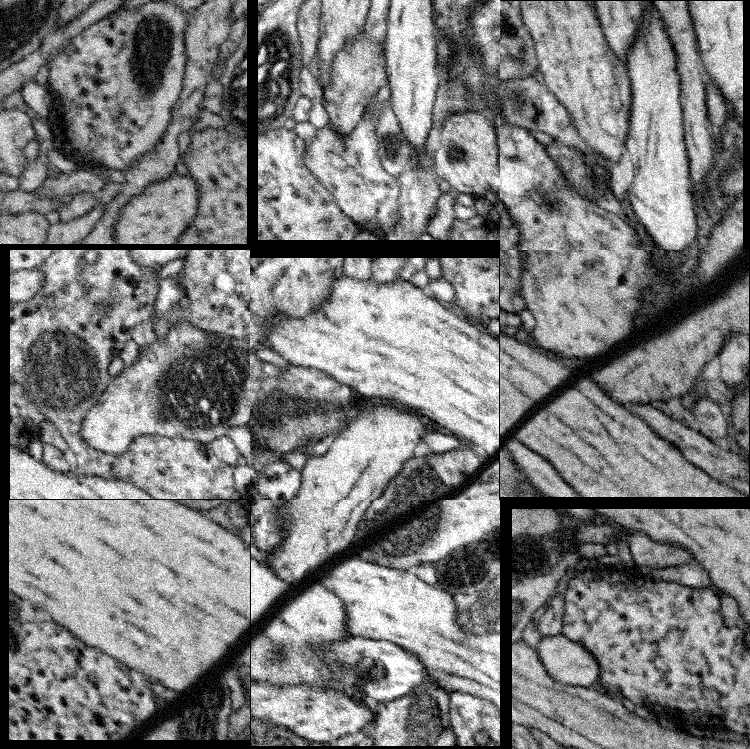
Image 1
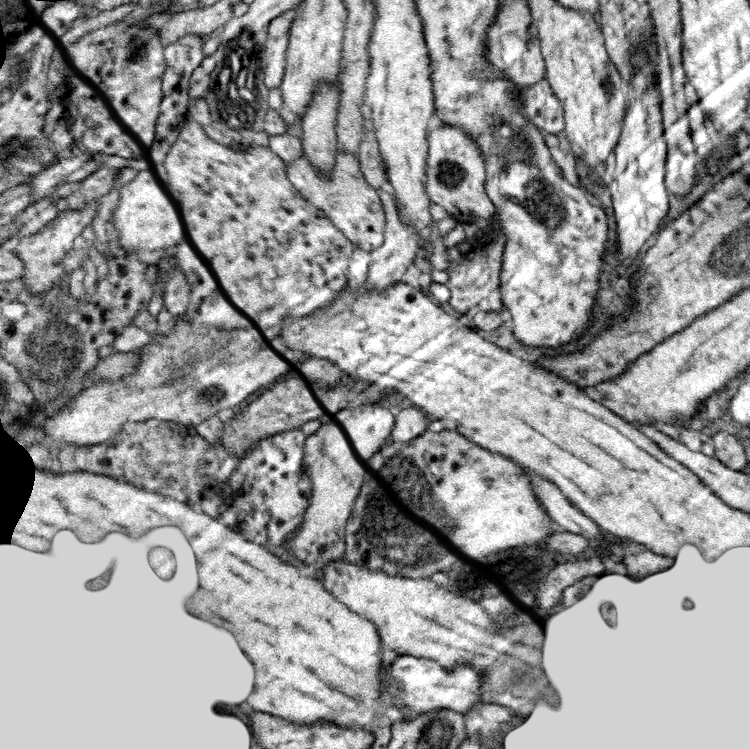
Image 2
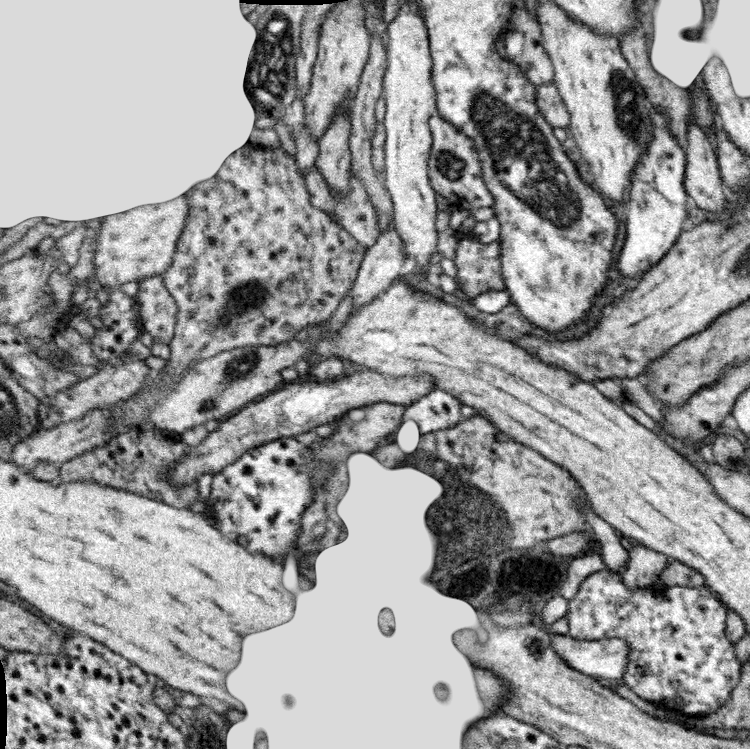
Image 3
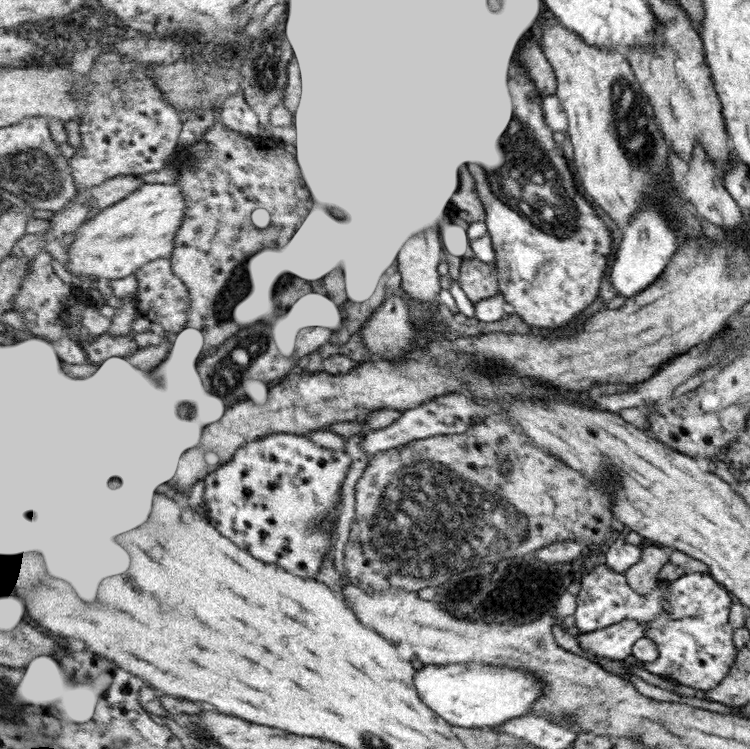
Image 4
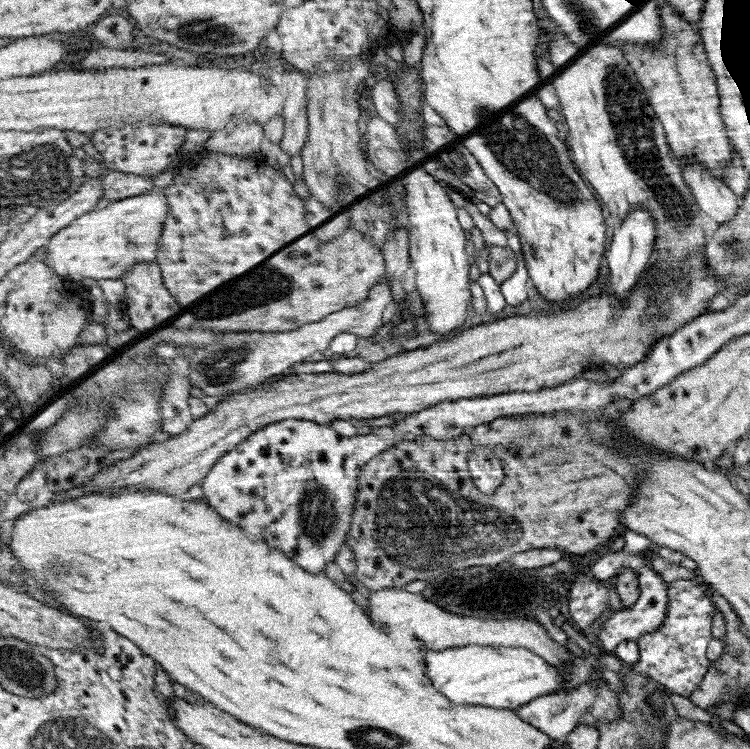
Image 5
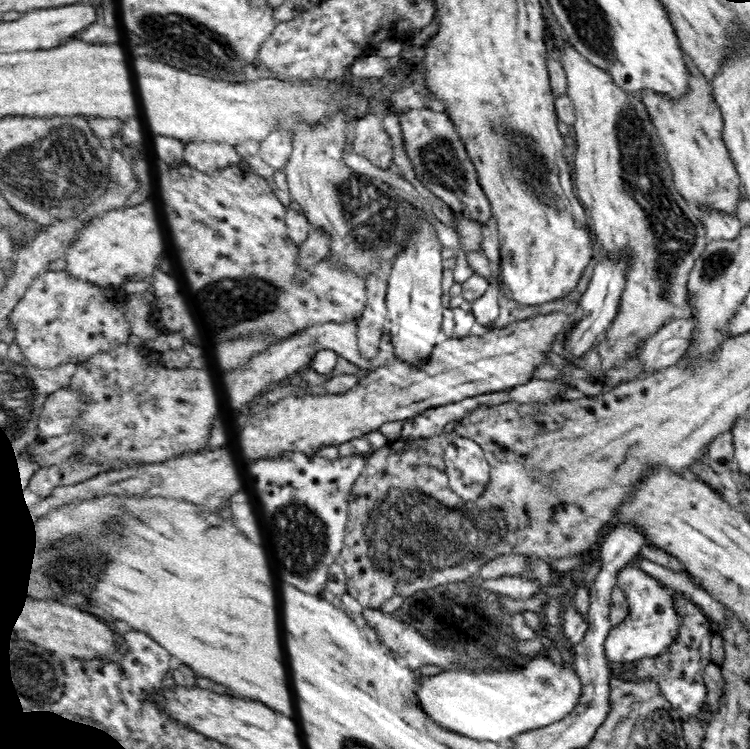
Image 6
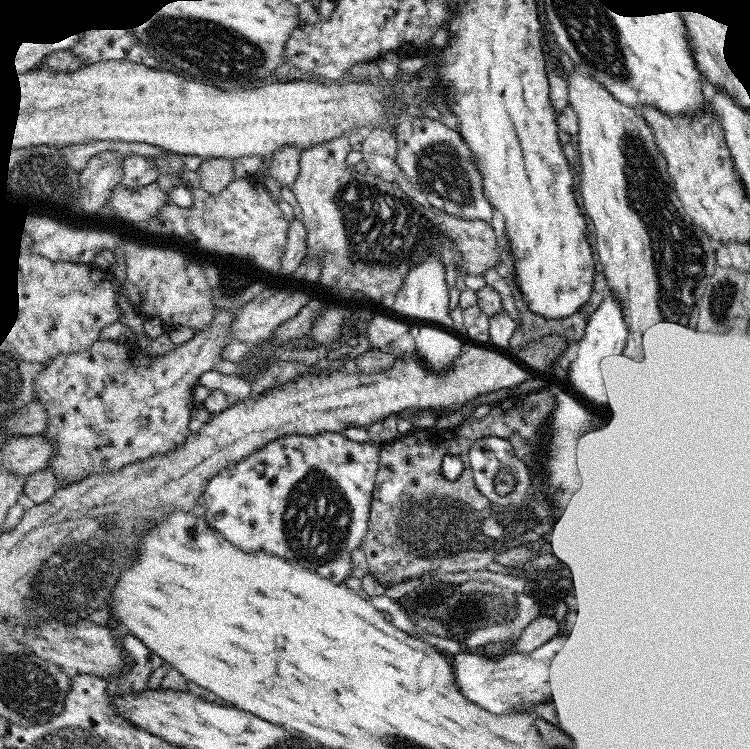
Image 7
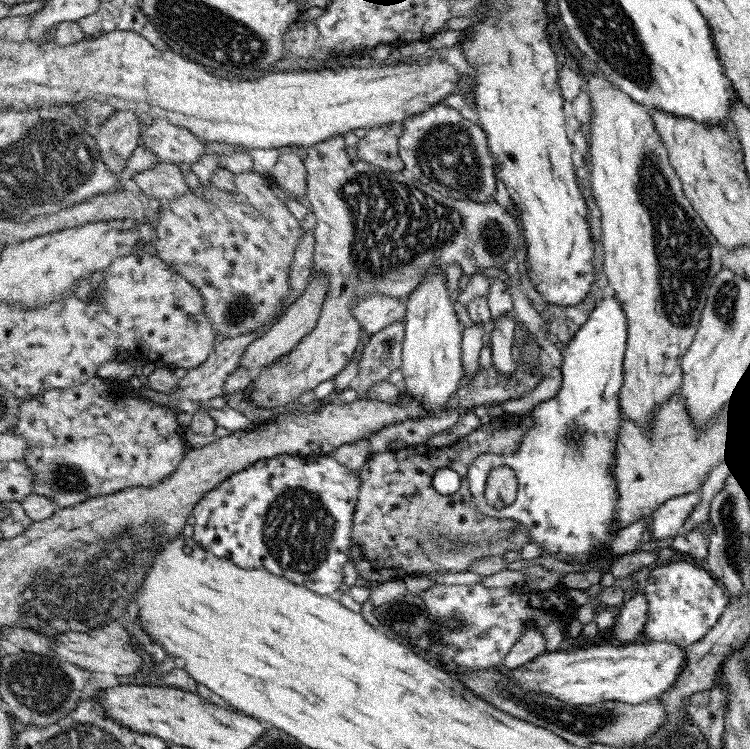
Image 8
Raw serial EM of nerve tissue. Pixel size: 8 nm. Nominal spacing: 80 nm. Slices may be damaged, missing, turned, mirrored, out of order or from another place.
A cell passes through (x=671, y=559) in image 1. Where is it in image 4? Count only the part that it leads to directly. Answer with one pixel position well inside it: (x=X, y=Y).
(x=641, y=578)

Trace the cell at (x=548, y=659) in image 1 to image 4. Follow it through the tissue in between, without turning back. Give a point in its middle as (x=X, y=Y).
(x=615, y=642)

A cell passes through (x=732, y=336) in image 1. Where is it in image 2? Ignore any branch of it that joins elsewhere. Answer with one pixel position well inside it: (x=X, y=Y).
(x=747, y=405)

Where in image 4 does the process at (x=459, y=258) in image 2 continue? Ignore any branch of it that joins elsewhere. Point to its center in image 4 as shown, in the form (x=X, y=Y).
(x=478, y=280)

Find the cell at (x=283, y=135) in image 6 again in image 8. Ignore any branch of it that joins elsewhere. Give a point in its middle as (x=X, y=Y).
(x=291, y=176)

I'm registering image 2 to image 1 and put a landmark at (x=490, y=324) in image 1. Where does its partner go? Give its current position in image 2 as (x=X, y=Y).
(x=475, y=319)

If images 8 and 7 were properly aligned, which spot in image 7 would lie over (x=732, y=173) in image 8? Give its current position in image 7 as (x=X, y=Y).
(x=727, y=180)

